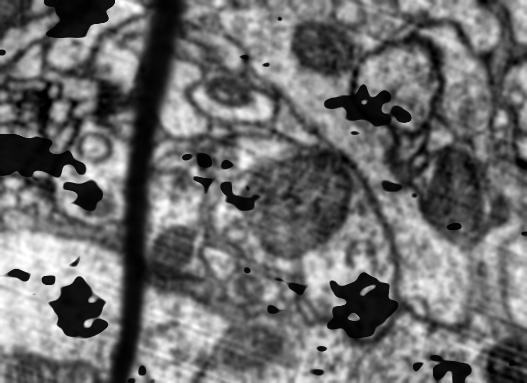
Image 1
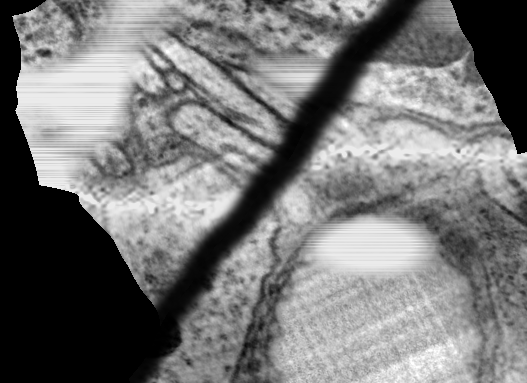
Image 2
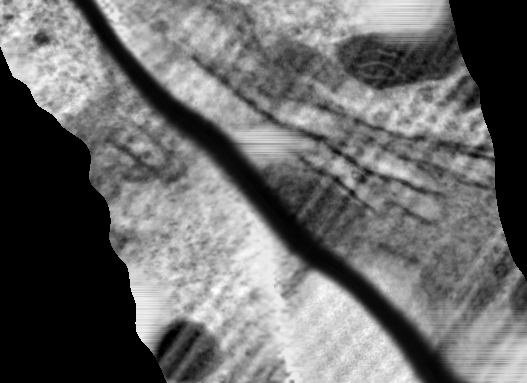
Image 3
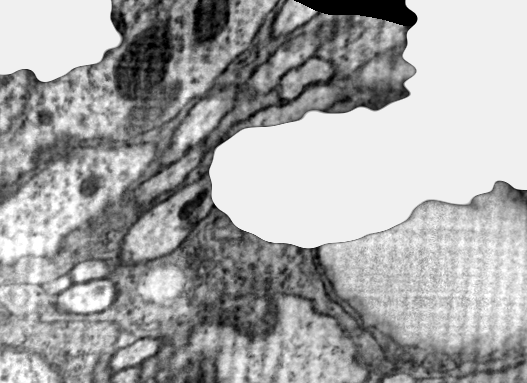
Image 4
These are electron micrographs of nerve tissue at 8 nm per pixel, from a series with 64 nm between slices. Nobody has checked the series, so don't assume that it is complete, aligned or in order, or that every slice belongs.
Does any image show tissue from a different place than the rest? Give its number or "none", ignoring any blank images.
1

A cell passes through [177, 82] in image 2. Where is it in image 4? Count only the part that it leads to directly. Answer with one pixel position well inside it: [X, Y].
[86, 272]

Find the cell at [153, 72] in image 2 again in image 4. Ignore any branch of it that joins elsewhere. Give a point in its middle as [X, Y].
[90, 298]

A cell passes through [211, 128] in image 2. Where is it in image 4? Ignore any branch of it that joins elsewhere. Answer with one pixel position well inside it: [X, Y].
[161, 232]

